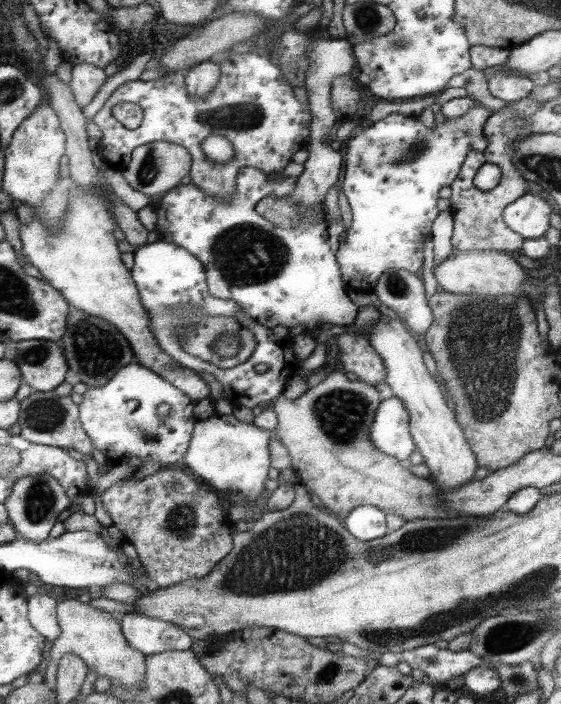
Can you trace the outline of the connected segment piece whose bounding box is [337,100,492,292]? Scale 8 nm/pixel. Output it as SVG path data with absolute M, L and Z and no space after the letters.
M475 100L475 106L464 116L447 118L447 123L428 128L417 117L392 113L369 128L364 127L355 138L349 138L343 186L352 208L353 221L346 241L339 246L337 262L352 289L373 292L387 270L402 269L411 274L420 272L424 262L424 242L431 238L430 228L436 220L438 190L448 188L460 177L462 164L472 149L483 152L488 148L485 125L491 114Z

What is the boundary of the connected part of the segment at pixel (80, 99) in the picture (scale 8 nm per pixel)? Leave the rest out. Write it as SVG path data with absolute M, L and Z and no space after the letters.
M76 64L72 67L72 80L70 87L75 96L75 101L80 108L84 108L96 96L107 78L102 67L88 64Z

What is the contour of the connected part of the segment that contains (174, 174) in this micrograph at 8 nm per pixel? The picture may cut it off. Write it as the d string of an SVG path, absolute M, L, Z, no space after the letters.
M159 141L140 146L133 151L133 159L126 169L122 170L122 176L132 188L148 197L174 190L176 184L190 172L190 164L193 158L185 147Z

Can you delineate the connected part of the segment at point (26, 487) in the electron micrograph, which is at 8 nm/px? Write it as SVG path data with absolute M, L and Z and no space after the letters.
M48 473L19 478L5 502L8 521L16 527L17 536L28 538L30 542L36 543L44 542L49 538L50 529L56 524L56 518L70 506L72 502L67 497L64 487L60 486L60 483Z

